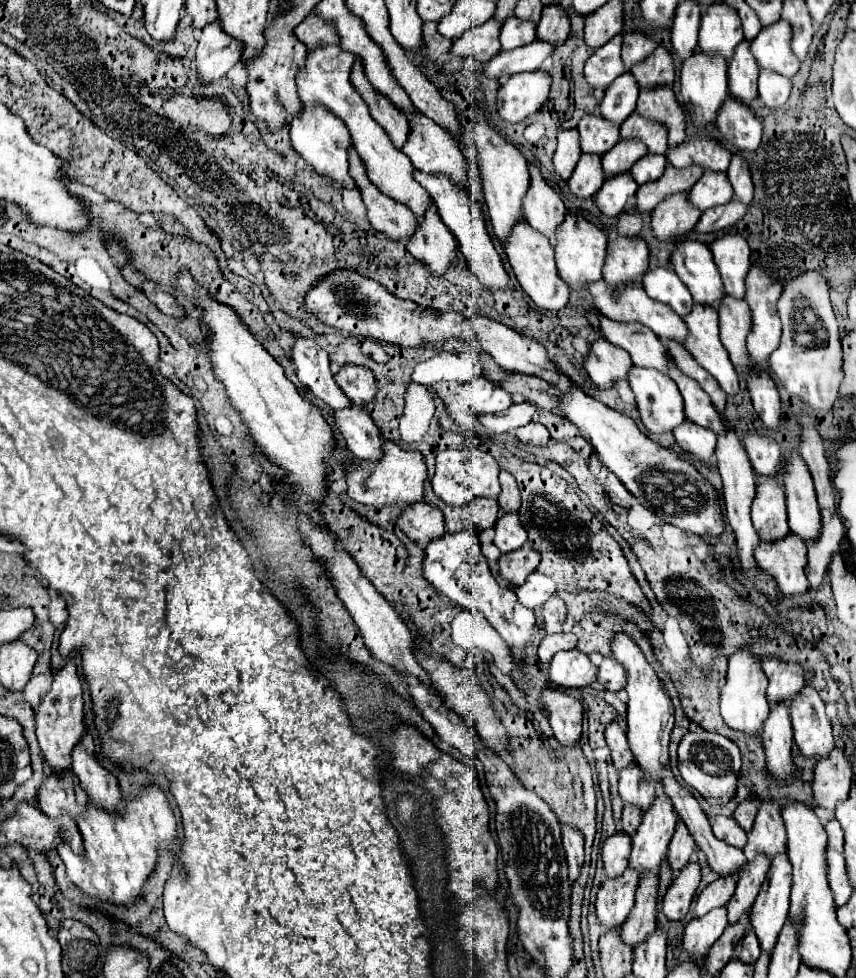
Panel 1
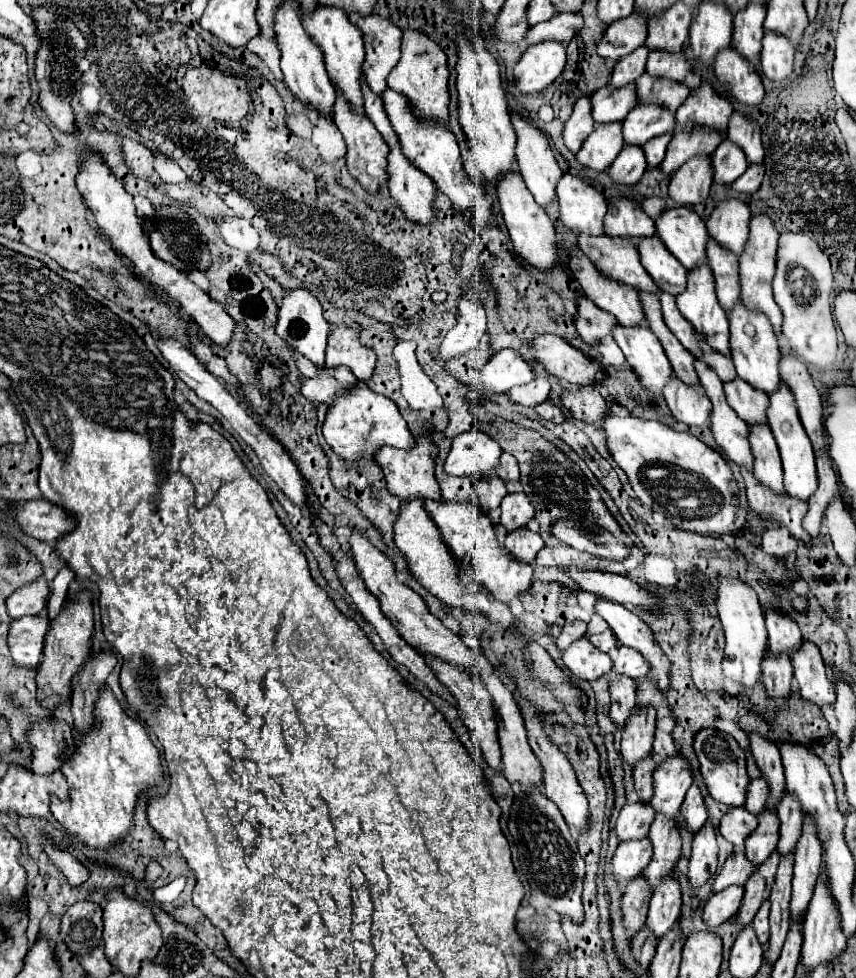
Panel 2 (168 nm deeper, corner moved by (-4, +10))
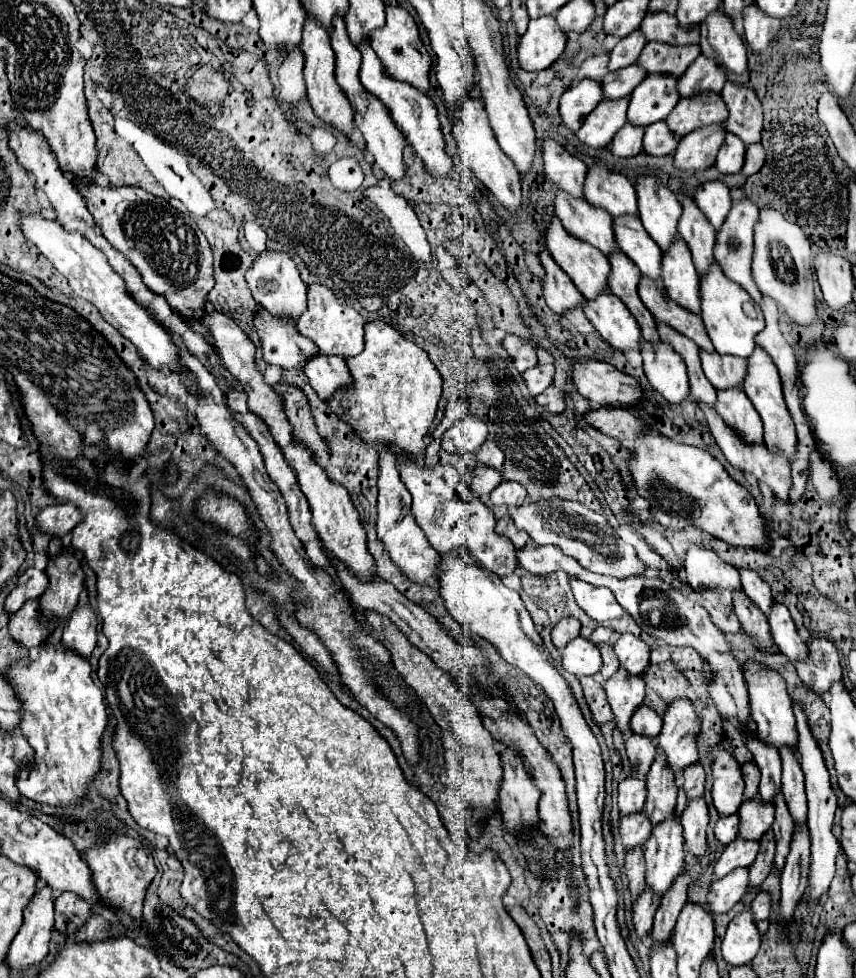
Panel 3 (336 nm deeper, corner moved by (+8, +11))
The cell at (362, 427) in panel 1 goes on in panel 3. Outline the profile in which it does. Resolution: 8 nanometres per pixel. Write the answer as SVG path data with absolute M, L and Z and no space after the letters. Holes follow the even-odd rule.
M256 303L252 319L262 339L262 351L268 363L280 365L282 369L302 369L308 357L318 353L314 341L304 337L288 317L268 313Z

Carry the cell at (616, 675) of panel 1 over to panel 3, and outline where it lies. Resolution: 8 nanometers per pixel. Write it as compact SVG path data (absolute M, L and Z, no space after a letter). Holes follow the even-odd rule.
M632 633L620 635L620 639L614 645L614 651L620 659L620 665L626 667L630 673L640 675L650 663L650 647Z

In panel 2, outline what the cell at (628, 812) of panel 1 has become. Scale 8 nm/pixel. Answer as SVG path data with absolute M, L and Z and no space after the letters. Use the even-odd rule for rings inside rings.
M654 756L646 758L646 762L638 762L638 766L634 766L634 792L638 794L640 802L650 802L652 798L652 770L656 766Z

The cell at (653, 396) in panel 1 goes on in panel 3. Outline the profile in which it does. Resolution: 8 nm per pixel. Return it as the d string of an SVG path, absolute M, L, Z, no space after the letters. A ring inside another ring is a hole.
M604 291L594 299L584 299L582 309L594 329L618 351L624 349L638 349L640 347L640 329L632 313L622 305L622 301Z

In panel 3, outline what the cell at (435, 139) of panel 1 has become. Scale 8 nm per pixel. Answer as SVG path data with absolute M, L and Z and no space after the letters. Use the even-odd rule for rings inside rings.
M388 5L386 7L386 23L382 29L374 29L374 33L370 33L370 45L378 53L380 61L384 63L384 69L390 77L406 81L406 83L414 85L416 89L422 89L424 93L430 89L428 73L430 73L432 59L420 41L416 21L412 19L412 15L406 9Z

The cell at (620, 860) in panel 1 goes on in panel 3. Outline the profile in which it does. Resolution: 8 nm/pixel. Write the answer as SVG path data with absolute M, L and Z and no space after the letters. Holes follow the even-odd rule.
M632 771L618 785L618 809L620 809L620 815L630 815L630 813L642 811L644 801L646 801L646 781L640 779L636 775L636 771Z

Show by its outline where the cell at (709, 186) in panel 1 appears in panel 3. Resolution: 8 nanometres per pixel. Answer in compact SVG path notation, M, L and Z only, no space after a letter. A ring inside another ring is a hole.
M728 133L726 141L716 157L716 167L720 173L738 173L744 165L744 153L746 153L746 145L742 143L740 137Z

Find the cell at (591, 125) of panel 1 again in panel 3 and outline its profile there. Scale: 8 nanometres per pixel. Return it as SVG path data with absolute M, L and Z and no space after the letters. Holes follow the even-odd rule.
M628 65L624 69L618 71L610 71L604 79L602 79L602 91L606 99L620 99L626 97L628 93L634 91L634 87L638 83L642 83L646 79L646 69L642 69L640 65Z

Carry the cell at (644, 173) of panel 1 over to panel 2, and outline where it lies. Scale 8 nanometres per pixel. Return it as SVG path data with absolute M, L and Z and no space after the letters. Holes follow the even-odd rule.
M666 132L658 138L652 138L650 142L646 142L646 146L642 146L644 154L646 154L646 162L648 166L660 166L664 154L666 154L666 146L670 144L672 140L672 132Z

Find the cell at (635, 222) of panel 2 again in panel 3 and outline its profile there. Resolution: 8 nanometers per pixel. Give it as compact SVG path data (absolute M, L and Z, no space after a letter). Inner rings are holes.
M590 165L588 167L588 173L586 173L586 181L584 181L584 197L590 205L596 205L596 207L604 207L612 217L618 217L618 215L638 215L636 211L636 191L634 191L634 185L628 181L628 177L616 173L616 171L610 171L608 167L604 165Z

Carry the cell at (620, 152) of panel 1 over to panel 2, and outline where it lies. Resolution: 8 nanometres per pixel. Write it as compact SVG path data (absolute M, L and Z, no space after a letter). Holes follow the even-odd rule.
M636 106L622 122L626 146L644 146L650 138L674 130L674 114L658 110L658 106Z

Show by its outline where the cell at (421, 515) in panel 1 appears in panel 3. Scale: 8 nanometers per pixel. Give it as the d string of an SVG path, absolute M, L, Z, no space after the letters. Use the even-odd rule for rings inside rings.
M370 321L364 325L364 331L364 351L356 357L344 359L352 377L352 387L334 393L328 399L328 405L364 443L390 443L396 451L422 461L426 449L424 437L434 421L442 393L442 377L428 359L426 351L404 339L392 325L384 321Z

